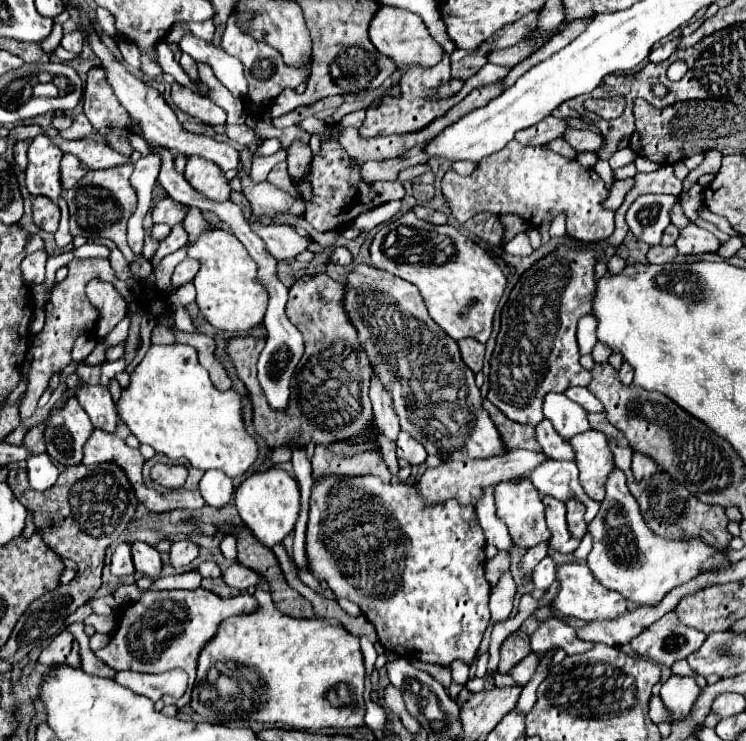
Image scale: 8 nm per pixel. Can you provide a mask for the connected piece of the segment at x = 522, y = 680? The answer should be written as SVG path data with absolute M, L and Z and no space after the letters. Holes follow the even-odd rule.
M530 653L518 665L516 665L509 674L495 675L495 684L499 687L506 686L503 681L506 681L506 678L510 677L515 683L523 688L535 674L538 663L539 657ZM501 678L503 678L503 681L500 683L500 680L502 680Z

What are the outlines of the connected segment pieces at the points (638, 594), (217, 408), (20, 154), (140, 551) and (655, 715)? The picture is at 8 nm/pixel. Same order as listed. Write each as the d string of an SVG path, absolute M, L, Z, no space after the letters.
M614 469L610 473L608 483L606 483L606 497L600 505L600 511L598 511L596 519L588 525L586 531L592 535L592 551L586 559L586 565L590 567L594 577L606 589L622 593L628 601L632 601L638 607L656 607L664 599L664 595L668 591L672 591L674 587L698 577L704 571L720 571L720 569L730 567L726 553L720 551L720 549L714 549L712 545L706 545L706 541L702 541L700 537L688 537L688 539L674 541L674 539L654 535L652 529L644 523L644 519L640 515L640 509L638 509L638 503L632 497L632 493L628 491L626 477L620 469Z
M152 345L130 375L130 387L122 391L116 407L120 421L128 425L140 443L148 443L170 459L186 459L196 469L220 469L228 477L236 479L244 475L258 459L258 443L244 427L240 393L234 387L228 391L216 389L208 377L208 371L198 363L196 349L190 345Z
M24 139L24 141L18 141L18 143L16 143L16 147L14 147L14 161L20 165L20 169L26 169L26 165L28 165L26 149L30 147L30 141L32 141L32 139Z
M132 543L130 551L132 551L132 561L134 561L136 571L140 571L140 573L144 573L148 577L160 575L162 559L160 559L160 553L152 545Z
M652 697L650 699L650 713L648 713L648 717L652 719L652 723L672 723L670 721L670 711L662 705L662 699L660 697Z

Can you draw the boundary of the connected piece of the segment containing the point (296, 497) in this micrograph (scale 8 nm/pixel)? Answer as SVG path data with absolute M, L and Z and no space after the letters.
M274 467L274 469L256 473L248 477L246 481L242 481L236 489L234 503L236 503L236 509L242 521L252 529L256 539L272 549L272 545L282 543L284 537L288 537L294 531L294 525L300 513L300 491L298 491L298 483L294 477Z

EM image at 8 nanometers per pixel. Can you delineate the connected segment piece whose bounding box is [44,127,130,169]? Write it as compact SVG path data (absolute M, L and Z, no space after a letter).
M54 127L44 131L64 153L74 153L82 163L86 163L90 169L110 169L124 163L130 163L130 157L116 153L108 143L100 139L76 139L66 141L58 137L58 131Z

